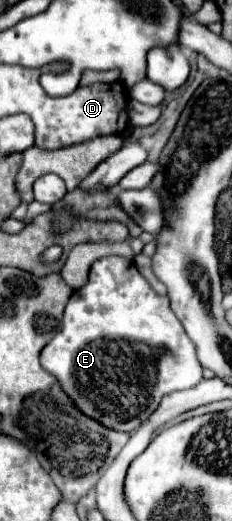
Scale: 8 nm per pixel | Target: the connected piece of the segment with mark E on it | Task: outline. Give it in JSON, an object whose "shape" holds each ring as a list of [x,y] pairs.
{"shape":[[[106,257],[92,265],[88,283],[72,293],[64,309],[62,329],[42,349],[40,365],[58,379],[62,391],[86,417],[120,433],[140,427],[164,395],[190,389],[202,379],[202,365],[196,361],[194,345],[172,313],[168,297],[156,295],[134,263],[120,257]]]}

